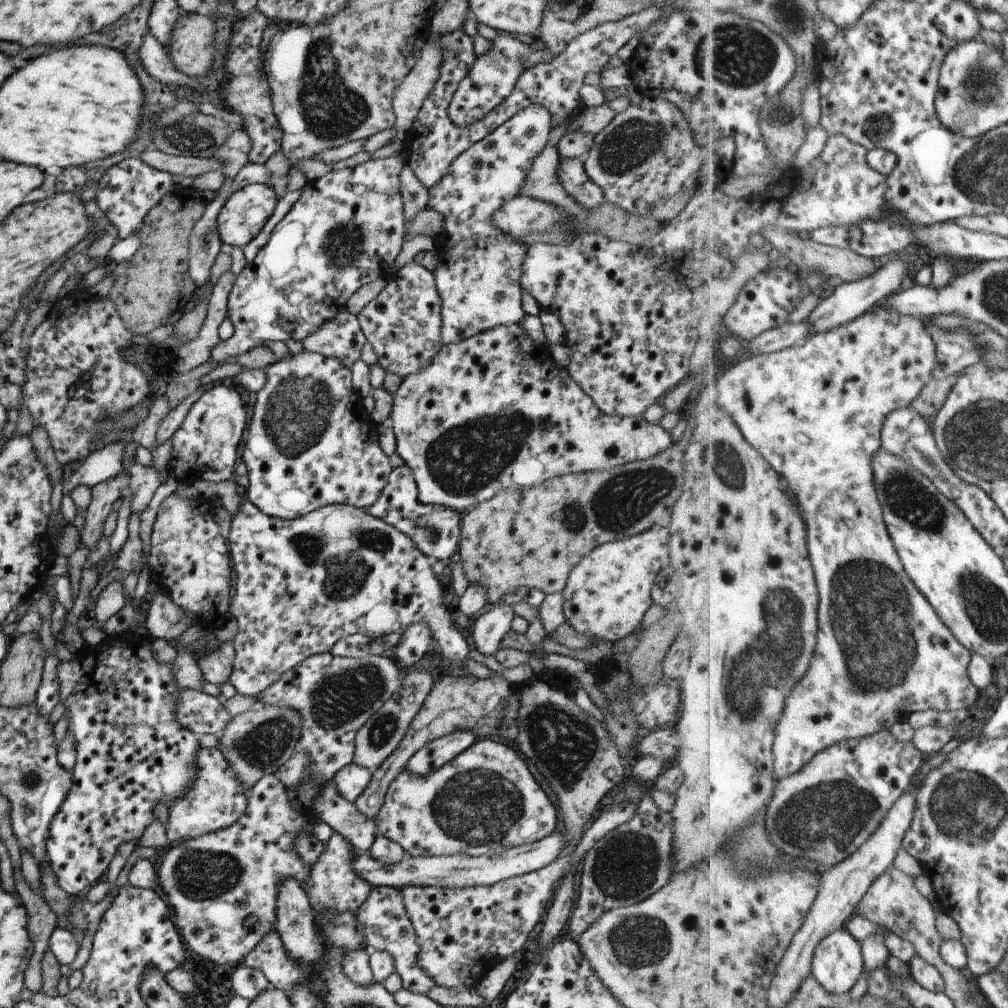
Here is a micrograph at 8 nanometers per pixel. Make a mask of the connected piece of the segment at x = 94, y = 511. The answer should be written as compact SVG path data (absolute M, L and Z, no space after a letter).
M122 469L116 476L91 488L92 500L86 514L86 524L79 533L86 548L94 548L102 538L104 522L112 510L112 504L128 490L130 479L130 470Z

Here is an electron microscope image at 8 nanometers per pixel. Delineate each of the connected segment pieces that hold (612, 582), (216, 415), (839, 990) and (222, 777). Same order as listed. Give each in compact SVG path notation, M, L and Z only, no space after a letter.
M654 525L638 536L628 540L607 542L583 556L578 564L570 571L563 592L563 615L565 622L570 624L578 633L590 638L592 642L619 641L634 632L642 622L653 600L651 590L658 573L670 565L668 527Z
M229 380L214 382L188 410L184 422L174 432L169 462L169 475L179 483L190 485L196 480L222 482L228 480L238 464L238 449L246 430L245 394Z
M848 928L827 936L814 956L814 976L830 994L846 994L864 974L862 941Z
M218 747L198 748L195 765L198 766L198 776L194 784L182 798L168 807L168 824L165 827L168 842L199 838L202 834L228 828L246 810L248 791L242 788L242 782L234 776L234 770Z

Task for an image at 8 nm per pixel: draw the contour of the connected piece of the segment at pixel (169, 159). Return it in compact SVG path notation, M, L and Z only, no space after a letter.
M153 148L142 150L140 160L156 170L166 171L176 174L176 176L190 176L190 178L196 178L210 170L220 171L222 168L222 164L218 160L172 156L156 149L153 150Z

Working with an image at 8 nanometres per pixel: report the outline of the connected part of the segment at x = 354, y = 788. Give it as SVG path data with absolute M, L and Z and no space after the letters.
M350 763L336 772L333 781L338 794L354 804L356 798L364 792L371 779L372 770L360 764Z

